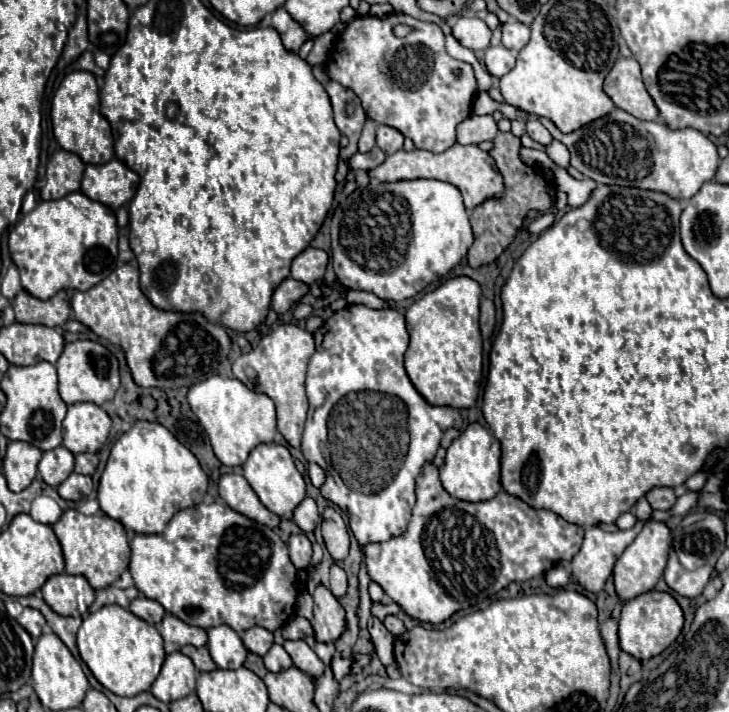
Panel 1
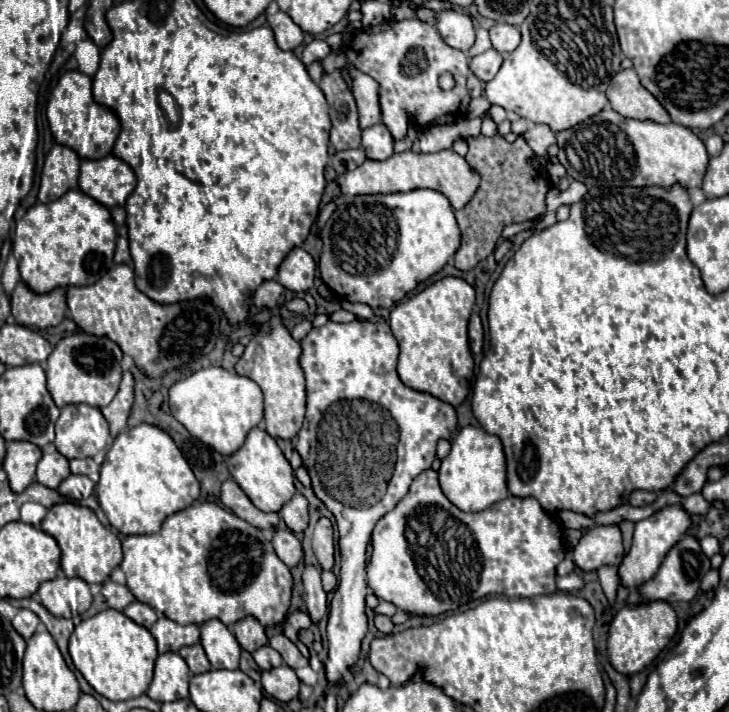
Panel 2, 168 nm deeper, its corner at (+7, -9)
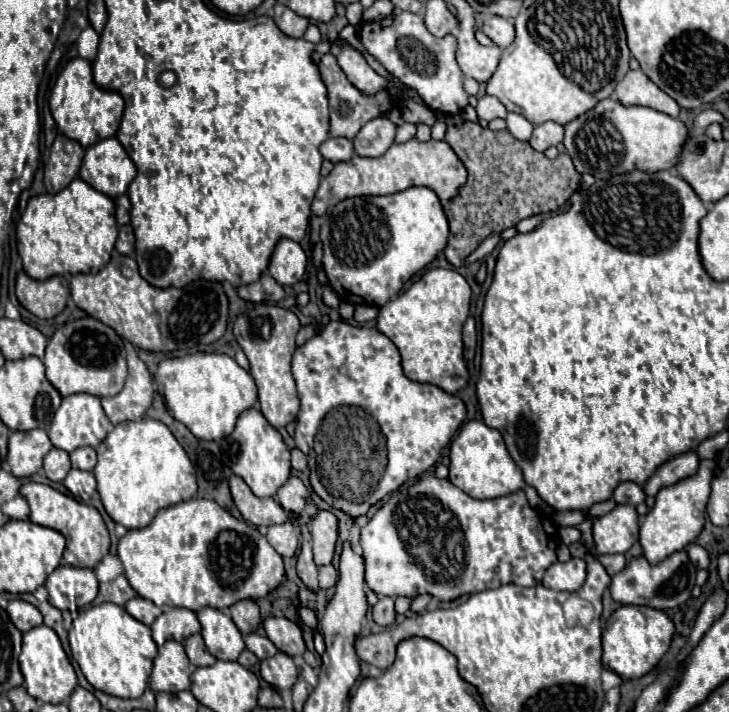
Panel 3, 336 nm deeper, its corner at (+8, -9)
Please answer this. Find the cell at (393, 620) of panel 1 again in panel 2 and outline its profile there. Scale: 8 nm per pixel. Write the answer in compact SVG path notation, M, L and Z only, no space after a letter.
M376 615L376 617L374 617L374 625L376 625L376 629L378 629L380 633L384 633L384 635L392 633L392 629L394 629L394 623L392 623L392 619L390 619L388 615Z

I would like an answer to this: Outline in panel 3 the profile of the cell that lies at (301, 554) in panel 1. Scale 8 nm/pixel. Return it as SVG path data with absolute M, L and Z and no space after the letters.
M291 521L283 525L271 525L267 531L267 541L281 557L295 557L299 551L299 533Z

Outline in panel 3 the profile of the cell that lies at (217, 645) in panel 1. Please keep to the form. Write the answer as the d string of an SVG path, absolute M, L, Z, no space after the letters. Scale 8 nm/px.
M205 607L197 613L197 617L203 627L201 635L209 653L215 655L215 659L237 659L245 649L245 643L227 611Z

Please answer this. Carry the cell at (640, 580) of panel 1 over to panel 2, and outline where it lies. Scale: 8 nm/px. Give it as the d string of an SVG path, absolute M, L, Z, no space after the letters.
M682 503L678 505L666 505L660 511L656 511L652 517L638 521L636 529L634 529L634 539L632 539L632 549L630 553L624 557L622 565L620 565L620 579L626 587L638 587L640 583L652 579L652 575L656 575L662 559L666 557L666 553L686 535L686 531L692 527L692 517L690 513L682 507Z

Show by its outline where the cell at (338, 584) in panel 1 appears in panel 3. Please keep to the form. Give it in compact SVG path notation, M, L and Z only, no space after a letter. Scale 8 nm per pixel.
M325 565L325 567L319 567L319 587L321 589L329 589L329 587L335 587L337 583L337 571L333 565Z

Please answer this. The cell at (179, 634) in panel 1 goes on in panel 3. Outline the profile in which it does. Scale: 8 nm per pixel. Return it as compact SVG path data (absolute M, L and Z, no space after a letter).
M173 607L161 613L159 619L155 619L155 623L151 625L151 631L157 645L163 645L165 641L171 641L171 639L177 643L183 643L187 637L199 633L201 625L193 611Z

